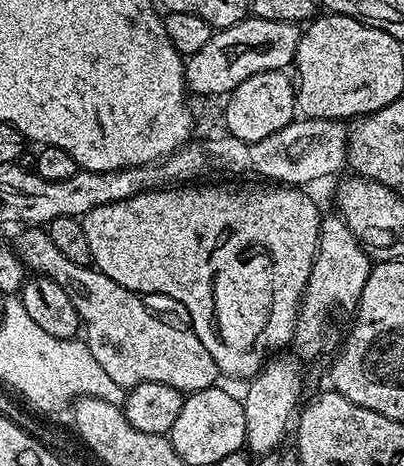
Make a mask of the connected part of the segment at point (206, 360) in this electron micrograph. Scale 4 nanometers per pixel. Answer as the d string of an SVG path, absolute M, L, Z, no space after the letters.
M39 227L24 228L19 237L17 252L32 274L53 279L73 299L73 307L79 312L82 328L87 329L85 340L93 359L113 379L113 383L130 387L137 383L156 381L179 389L184 395L212 388L221 374L213 355L205 351L199 336L190 328L174 329L167 321L154 317L143 306L144 298L138 293L113 283L109 275L94 267L86 269L70 261L55 246L51 237L46 237Z

